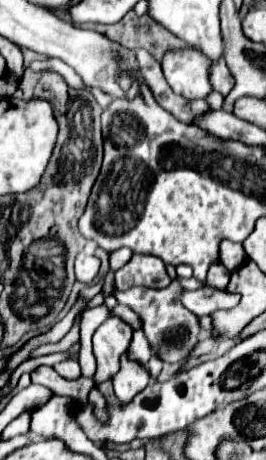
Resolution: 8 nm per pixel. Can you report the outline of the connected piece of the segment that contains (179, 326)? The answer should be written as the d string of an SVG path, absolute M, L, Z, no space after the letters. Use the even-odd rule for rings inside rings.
M171 282L171 286L167 286L163 290L145 288L145 286L135 286L129 290L115 290L117 302L129 306L131 310L135 310L141 316L145 336L147 336L149 344L155 348L155 354L163 362L181 360L197 344L197 334L199 334L197 316L193 312L189 312L185 306L181 306L179 302L175 302L175 296L179 292L181 292L181 286L177 282Z

